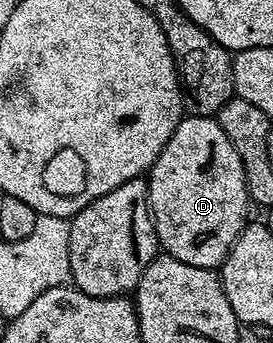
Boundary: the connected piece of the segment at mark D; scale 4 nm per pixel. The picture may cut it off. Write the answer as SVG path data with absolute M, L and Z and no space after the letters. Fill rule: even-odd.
M181 116L178 127L174 127L174 135L170 135L166 147L162 147L158 159L148 170L146 180L148 206L152 212L159 248L167 256L182 263L190 263L190 267L219 270L228 258L238 235L244 230L244 226L249 224L250 198L242 171L242 159L238 159L234 143L226 139L226 131L222 131L215 117Z

